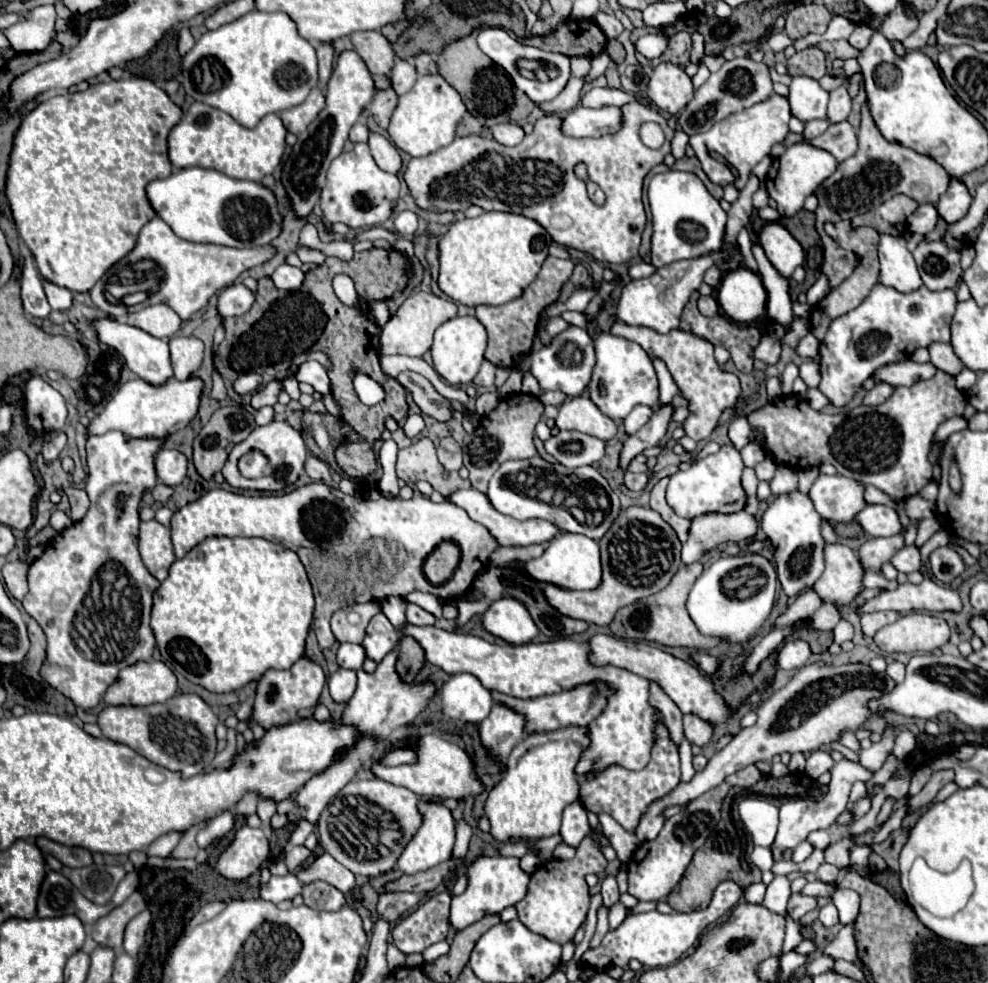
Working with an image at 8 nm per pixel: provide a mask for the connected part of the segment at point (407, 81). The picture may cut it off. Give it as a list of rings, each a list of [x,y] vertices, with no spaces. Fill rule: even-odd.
[[[397,58],[395,66],[393,66],[391,74],[389,74],[389,80],[391,80],[393,90],[401,96],[401,94],[405,94],[405,92],[409,92],[413,88],[413,84],[417,82],[417,76],[419,74],[417,74],[417,70],[413,68],[411,62]]]

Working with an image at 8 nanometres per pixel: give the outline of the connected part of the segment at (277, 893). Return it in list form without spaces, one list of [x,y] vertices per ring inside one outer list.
[[[293,874],[271,876],[269,882],[259,888],[259,896],[263,900],[279,904],[283,900],[293,900],[297,894],[301,894],[301,888],[303,888],[301,882]]]

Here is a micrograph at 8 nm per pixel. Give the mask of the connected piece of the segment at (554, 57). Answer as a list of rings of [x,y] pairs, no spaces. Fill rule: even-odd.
[[[483,28],[477,36],[477,44],[493,62],[501,64],[509,72],[515,86],[519,90],[523,90],[533,102],[553,100],[553,96],[557,96],[569,80],[571,68],[569,68],[567,56],[561,56],[555,52],[545,52],[545,50],[533,48],[533,46],[521,44],[517,38],[509,36],[507,30],[503,30],[503,28]],[[527,72],[529,72],[529,76],[527,76]]]

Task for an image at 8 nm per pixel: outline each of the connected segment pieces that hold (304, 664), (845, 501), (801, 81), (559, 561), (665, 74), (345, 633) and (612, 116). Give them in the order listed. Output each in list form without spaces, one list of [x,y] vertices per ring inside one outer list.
[[[303,656],[287,670],[267,670],[259,680],[255,688],[255,704],[253,704],[253,720],[263,726],[263,730],[269,730],[273,726],[287,726],[297,720],[297,712],[301,708],[313,708],[317,706],[317,700],[321,696],[321,690],[325,686],[325,674],[319,664],[315,664],[311,658]]]
[[[841,474],[819,476],[809,490],[809,498],[825,520],[843,524],[853,520],[853,512],[857,512],[861,504],[867,504],[861,484]]]
[[[795,76],[789,86],[789,104],[791,114],[801,122],[809,122],[815,118],[827,118],[827,100],[829,92],[825,92],[817,80],[807,76]]]
[[[565,532],[565,536],[557,536],[545,548],[545,552],[527,562],[525,570],[541,582],[555,584],[567,590],[593,590],[601,582],[601,562],[599,562],[599,544],[587,536]]]
[[[665,62],[653,68],[647,96],[659,110],[677,114],[693,98],[693,84],[681,66]]]
[[[377,602],[353,604],[337,610],[331,618],[331,630],[337,642],[361,642],[365,638],[365,628],[369,620],[379,612],[381,606]]]
[[[573,108],[561,122],[561,132],[571,138],[603,136],[621,128],[621,108]]]

